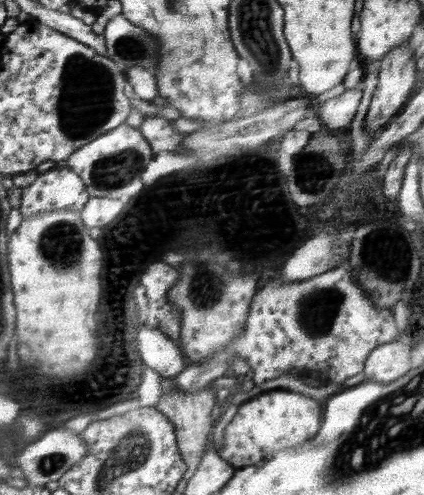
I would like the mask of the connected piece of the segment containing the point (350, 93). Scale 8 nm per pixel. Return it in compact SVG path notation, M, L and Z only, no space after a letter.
M362 82L355 87L346 89L344 93L326 100L316 112L322 126L332 130L344 130L349 127L354 120L354 115L358 110L362 98Z

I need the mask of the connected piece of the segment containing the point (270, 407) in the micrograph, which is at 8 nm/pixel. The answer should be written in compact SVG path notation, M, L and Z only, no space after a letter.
M288 390L262 391L260 396L252 398L238 407L237 413L224 430L222 446L215 445L217 453L236 470L256 464L268 457L292 446L300 446L317 436L322 422L322 408L316 398L304 396Z

